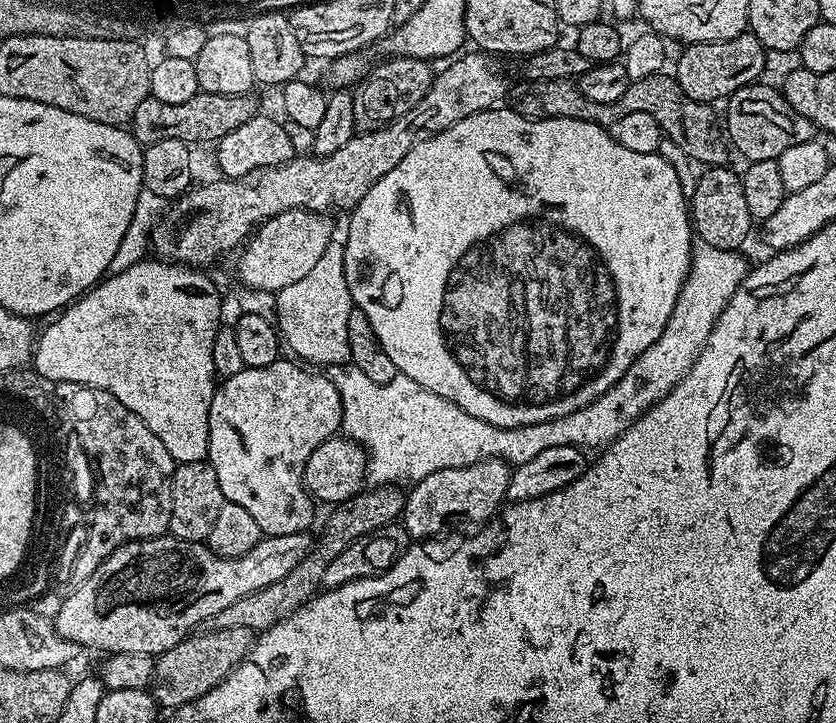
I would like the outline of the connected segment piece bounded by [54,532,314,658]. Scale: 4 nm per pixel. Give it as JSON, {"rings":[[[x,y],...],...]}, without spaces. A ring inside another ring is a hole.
{"rings":[[[308,532],[264,536],[254,550],[238,558],[216,556],[207,543],[180,540],[165,534],[153,540],[131,540],[116,548],[86,582],[75,585],[54,615],[58,634],[81,649],[97,648],[103,654],[125,652],[157,657],[178,646],[193,630],[238,598],[282,582],[314,546]]]}

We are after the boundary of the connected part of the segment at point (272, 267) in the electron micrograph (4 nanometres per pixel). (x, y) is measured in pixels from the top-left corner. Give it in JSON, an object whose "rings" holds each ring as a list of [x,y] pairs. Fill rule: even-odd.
{"rings":[[[295,208],[264,221],[253,231],[239,253],[240,280],[244,283],[243,287],[275,294],[300,281],[317,264],[318,258],[322,258],[326,246],[333,243],[332,218],[323,212]]]}

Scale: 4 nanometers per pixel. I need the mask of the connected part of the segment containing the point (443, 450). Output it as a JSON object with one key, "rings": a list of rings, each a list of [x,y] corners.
{"rings":[[[697,241],[693,245],[692,269],[679,292],[674,314],[657,342],[635,359],[613,388],[585,408],[530,426],[499,428],[490,426],[490,422],[482,422],[482,418],[474,418],[474,414],[466,414],[466,410],[454,402],[418,386],[418,382],[405,376],[398,374],[390,382],[379,384],[370,382],[356,364],[329,364],[327,378],[334,382],[342,398],[340,427],[343,435],[364,449],[366,476],[376,486],[404,486],[426,478],[436,470],[470,466],[492,457],[515,466],[530,462],[530,458],[554,446],[603,449],[618,439],[633,420],[653,408],[689,372],[708,341],[714,322],[750,271],[750,264],[742,255],[735,249],[720,250]]]}

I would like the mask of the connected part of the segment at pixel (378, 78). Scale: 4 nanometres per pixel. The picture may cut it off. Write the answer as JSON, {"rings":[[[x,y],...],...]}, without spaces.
{"rings":[[[392,56],[376,69],[369,71],[359,84],[351,89],[354,98],[354,122],[360,132],[373,132],[402,114],[414,110],[432,88],[434,68],[427,60],[409,56]]]}

